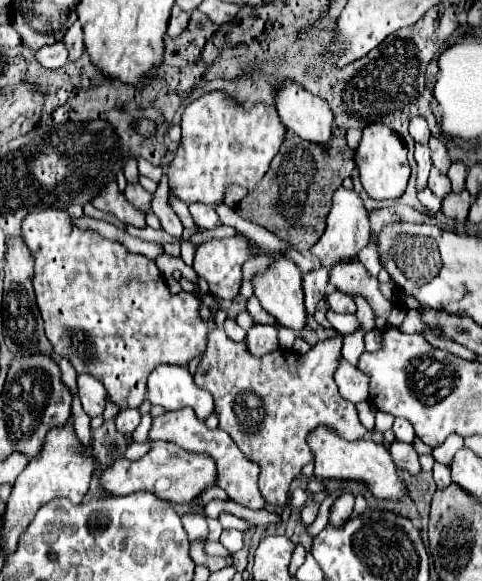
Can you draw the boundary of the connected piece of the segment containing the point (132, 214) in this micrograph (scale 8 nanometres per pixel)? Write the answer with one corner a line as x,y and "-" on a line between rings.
116,181
108,183
108,185
92,199
92,205
94,205
96,209
114,213
114,217
118,217
118,221
122,221
122,223
126,223
126,225
146,227
144,213
142,213
140,209
136,209
136,207
124,197
124,193
118,189

